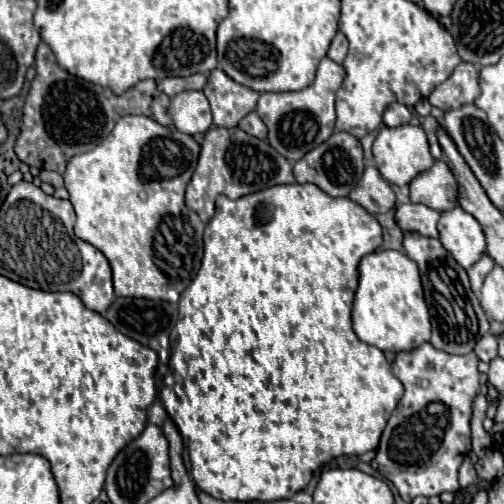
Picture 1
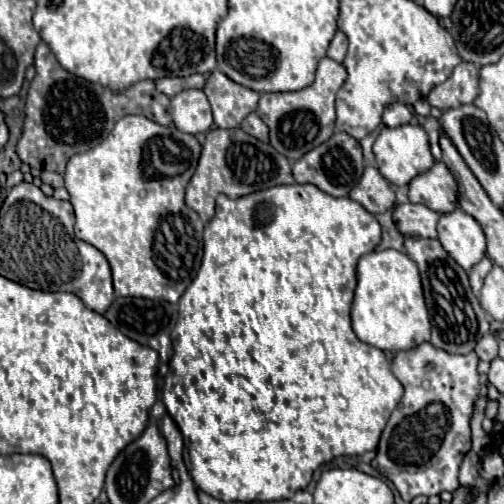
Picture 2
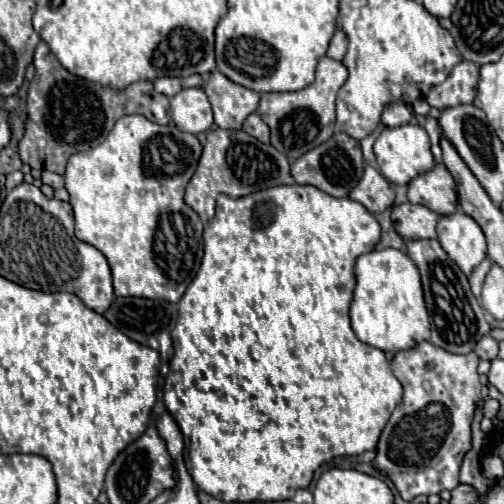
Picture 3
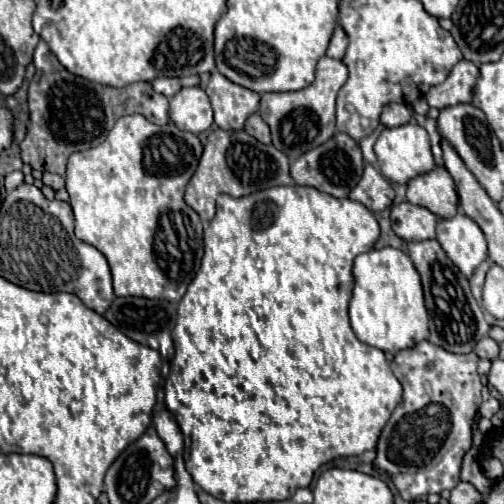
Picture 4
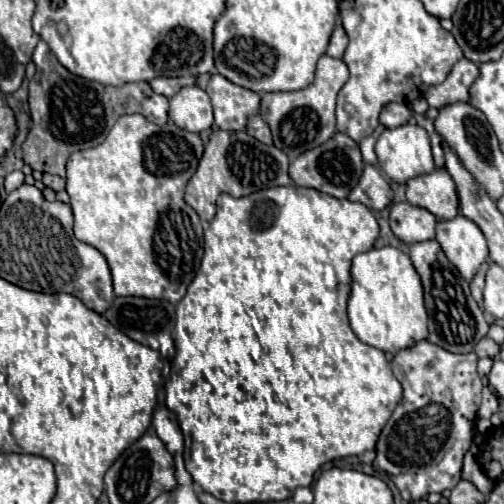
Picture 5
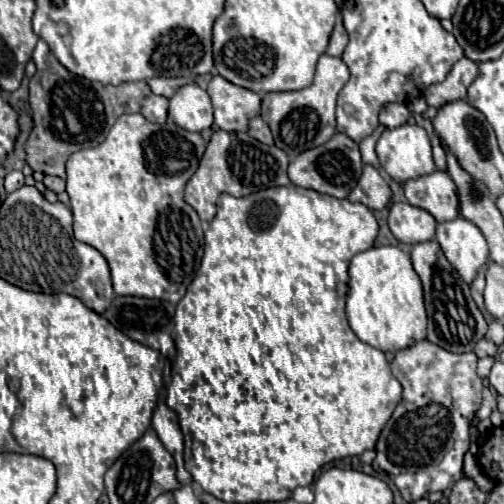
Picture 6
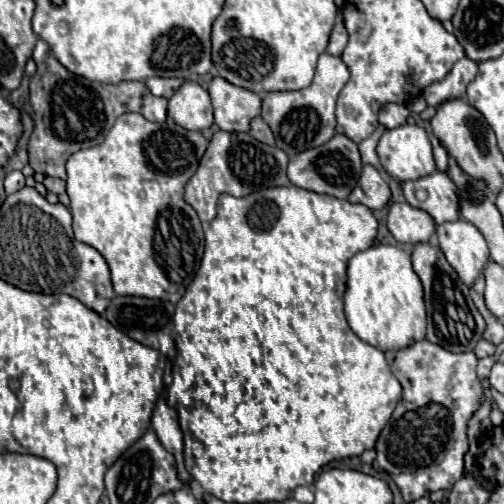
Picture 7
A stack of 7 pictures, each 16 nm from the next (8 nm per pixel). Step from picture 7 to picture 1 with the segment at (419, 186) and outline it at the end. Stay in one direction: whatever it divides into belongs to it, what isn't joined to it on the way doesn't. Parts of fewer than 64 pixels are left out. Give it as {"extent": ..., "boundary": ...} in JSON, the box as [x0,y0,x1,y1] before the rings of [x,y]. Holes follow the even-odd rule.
{"extent":[410,160,458,212],"boundary":[[[436,160],[434,166],[410,182],[410,200],[428,204],[428,208],[438,212],[448,212],[458,202],[458,186],[450,168]]]}

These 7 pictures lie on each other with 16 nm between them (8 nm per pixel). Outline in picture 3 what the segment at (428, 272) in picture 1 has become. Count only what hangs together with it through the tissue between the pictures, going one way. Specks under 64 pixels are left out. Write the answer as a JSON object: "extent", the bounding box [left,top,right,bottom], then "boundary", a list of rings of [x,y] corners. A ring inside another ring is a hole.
{"extent":[406,240,490,354],"boundary":[[[410,240],[406,242],[406,246],[408,246],[408,256],[412,258],[412,262],[416,264],[422,276],[424,300],[430,314],[430,332],[432,332],[430,342],[452,354],[472,352],[476,342],[490,332],[490,324],[486,320],[482,306],[470,292],[468,278],[448,258],[448,254],[442,250],[438,240]]]}

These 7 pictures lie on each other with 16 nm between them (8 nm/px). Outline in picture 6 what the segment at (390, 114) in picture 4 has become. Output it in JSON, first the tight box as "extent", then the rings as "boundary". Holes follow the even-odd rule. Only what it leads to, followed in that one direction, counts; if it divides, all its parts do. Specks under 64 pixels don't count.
{"extent":[380,104,410,128],"boundary":[[[386,104],[380,110],[380,124],[386,126],[386,128],[396,128],[396,126],[406,124],[408,116],[410,116],[408,106],[404,106],[404,104]]]}

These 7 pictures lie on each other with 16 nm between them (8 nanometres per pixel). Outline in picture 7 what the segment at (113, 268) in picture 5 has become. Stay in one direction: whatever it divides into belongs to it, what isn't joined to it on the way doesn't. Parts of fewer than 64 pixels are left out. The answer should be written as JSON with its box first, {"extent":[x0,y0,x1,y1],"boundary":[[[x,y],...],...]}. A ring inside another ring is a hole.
{"extent":[66,114,208,302],"boundary":[[[124,114],[116,120],[102,144],[70,156],[66,164],[66,184],[70,212],[74,218],[74,236],[78,242],[96,248],[104,256],[112,272],[114,292],[118,296],[144,296],[178,302],[186,286],[196,276],[204,252],[204,232],[198,214],[184,200],[184,184],[198,170],[206,148],[208,140],[202,132],[186,130],[174,120],[158,124],[140,114]]]}

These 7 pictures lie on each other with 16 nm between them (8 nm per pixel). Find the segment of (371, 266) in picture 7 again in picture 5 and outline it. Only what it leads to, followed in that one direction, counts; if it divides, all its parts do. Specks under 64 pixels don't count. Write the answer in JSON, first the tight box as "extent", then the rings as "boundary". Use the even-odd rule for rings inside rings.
{"extent":[348,246,428,352],"boundary":[[[394,246],[362,252],[354,256],[350,276],[352,290],[348,296],[348,320],[350,328],[362,342],[382,352],[398,352],[428,336],[428,316],[424,308],[420,276],[416,274],[406,252]]]}

